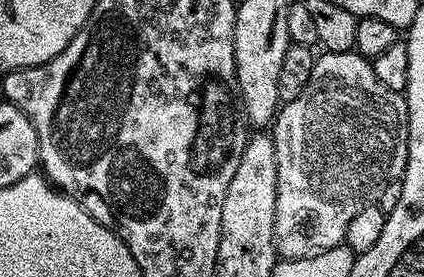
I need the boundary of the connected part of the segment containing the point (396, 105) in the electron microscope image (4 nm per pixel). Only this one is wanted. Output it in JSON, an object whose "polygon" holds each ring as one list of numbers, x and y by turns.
{"polygon":[[355,50,321,51,306,90,298,98,281,103,270,135,278,162,276,250,286,260,310,258,345,243,354,214,368,204,377,203,382,190,403,177,408,161,408,102,401,93,378,82,369,57]]}

